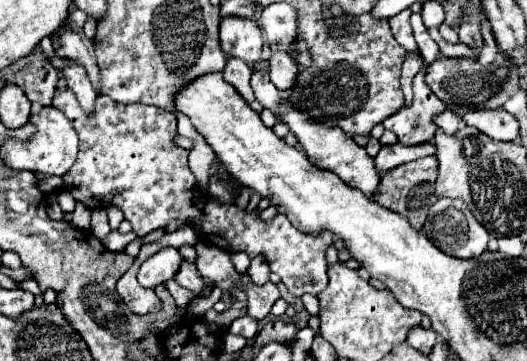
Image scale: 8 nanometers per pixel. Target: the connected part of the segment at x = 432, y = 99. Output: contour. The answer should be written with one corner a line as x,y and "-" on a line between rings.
421,70
415,76
413,92
415,92
413,104
389,116
382,123
387,130
395,132
399,142
405,146
431,142
437,130
437,126
433,124
433,116
445,110
445,104
425,84
425,70

